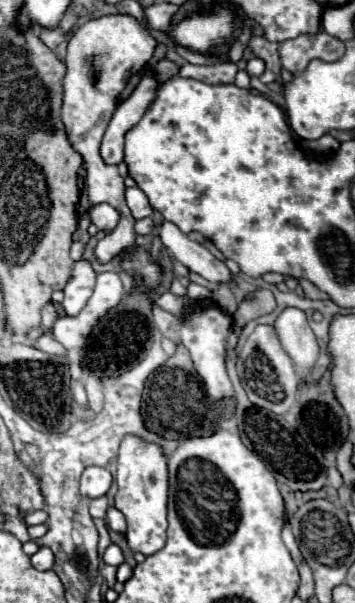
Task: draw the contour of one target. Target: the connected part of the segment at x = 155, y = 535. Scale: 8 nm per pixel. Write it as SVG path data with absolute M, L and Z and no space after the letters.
M126 437L118 451L116 471L118 491L114 495L114 507L126 517L126 539L132 551L152 555L164 547L166 541L166 499L168 499L168 467L162 449L154 443L146 443L140 437Z

